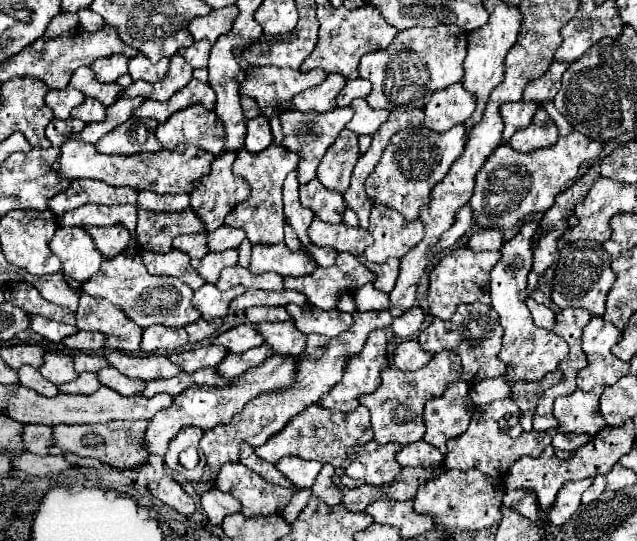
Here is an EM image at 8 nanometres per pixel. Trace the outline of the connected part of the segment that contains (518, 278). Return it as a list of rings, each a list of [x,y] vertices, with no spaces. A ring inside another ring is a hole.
[[[525,222],[515,238],[503,244],[501,260],[491,270],[491,306],[499,314],[499,324],[503,328],[503,348],[499,352],[499,360],[507,366],[505,380],[507,384],[517,382],[537,382],[547,372],[553,372],[561,360],[569,354],[569,346],[563,338],[543,328],[537,328],[529,308],[521,302],[519,292],[527,288],[527,274],[533,266],[533,252],[529,240],[537,228],[537,222]]]

